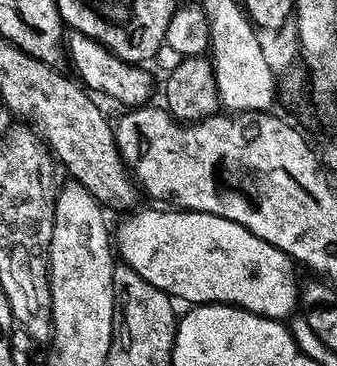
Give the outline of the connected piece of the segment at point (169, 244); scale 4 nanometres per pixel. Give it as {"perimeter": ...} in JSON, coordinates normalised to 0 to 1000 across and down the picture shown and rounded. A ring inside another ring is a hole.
{"perimeter":[[[516,566],[457,568],[469,571],[412,568],[365,590],[374,596],[353,609],[350,626],[344,615],[347,699],[383,735],[404,740],[404,751],[439,762],[451,784],[487,795],[531,825],[564,822],[552,828],[567,836],[638,828],[694,833],[774,866],[849,872],[887,842],[890,765],[884,768],[881,751],[872,749],[875,716],[852,691],[748,642],[748,631],[712,620],[712,609],[688,609],[688,598],[665,598],[626,582],[531,577]]]}

